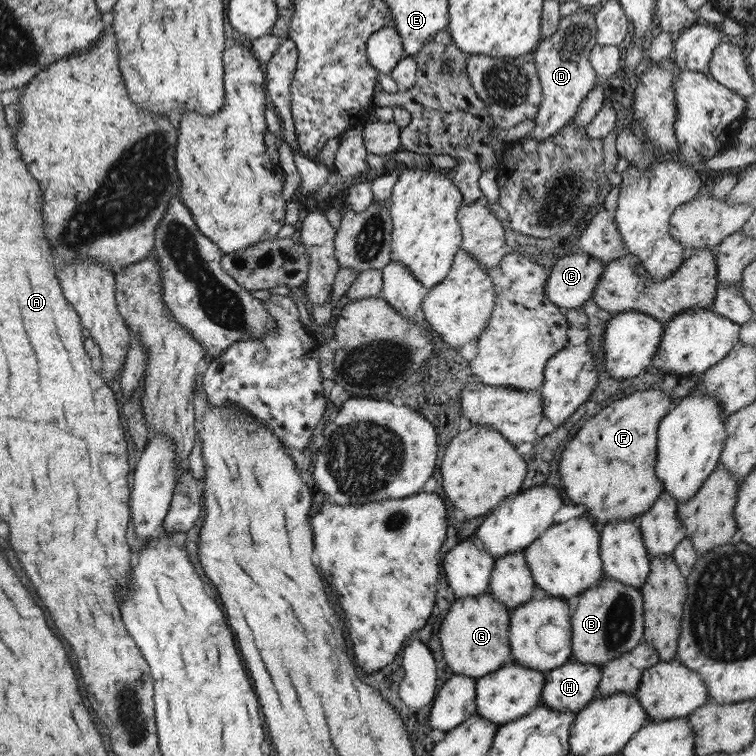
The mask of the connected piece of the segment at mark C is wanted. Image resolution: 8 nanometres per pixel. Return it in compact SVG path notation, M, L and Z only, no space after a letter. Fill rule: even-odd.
M582 252L558 254L549 266L547 281L543 286L544 293L562 311L568 312L581 307L588 298L592 298L604 266L601 261L595 260L595 258L591 258L591 256L587 256Z

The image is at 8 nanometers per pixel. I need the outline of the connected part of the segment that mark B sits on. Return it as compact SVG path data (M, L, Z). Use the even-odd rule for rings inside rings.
M602 577L572 602L571 659L602 666L631 650L643 636L643 601L639 589Z

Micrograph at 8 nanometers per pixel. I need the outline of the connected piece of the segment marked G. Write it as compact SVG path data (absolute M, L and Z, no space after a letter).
M489 590L475 596L454 599L438 631L443 658L449 670L455 675L476 679L505 664L510 658L509 615L508 608Z

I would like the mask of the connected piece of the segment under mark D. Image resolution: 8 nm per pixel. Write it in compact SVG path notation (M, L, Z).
M584 7L569 16L560 17L557 30L551 36L540 39L533 50L542 97L533 118L535 126L528 137L540 141L553 136L569 119L574 118L587 92L594 88L597 76L588 57L590 50L596 45L595 15L596 8Z

